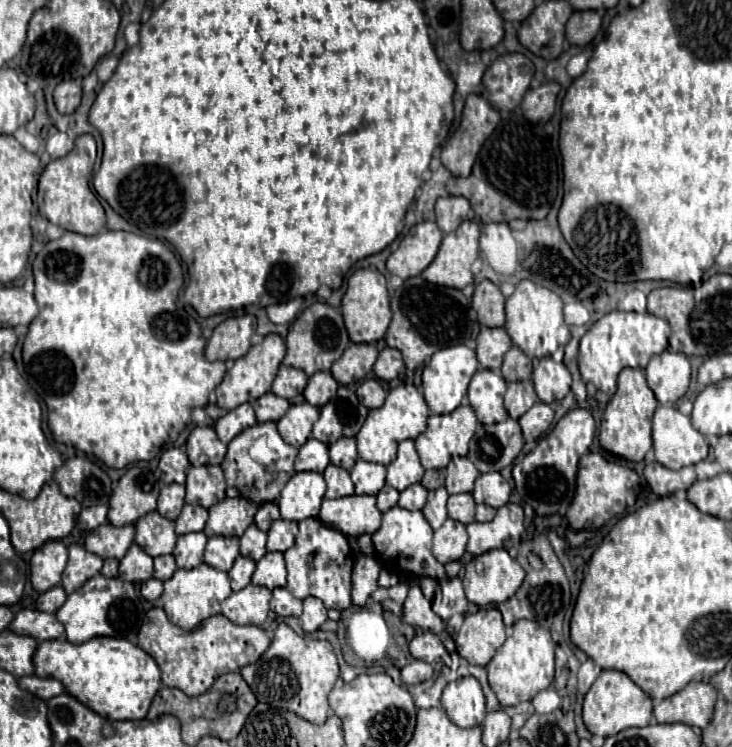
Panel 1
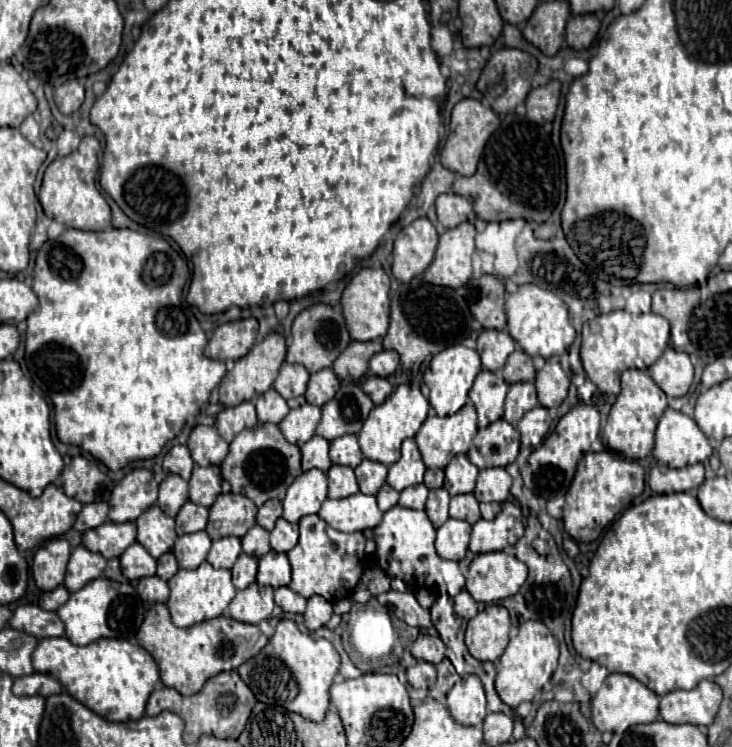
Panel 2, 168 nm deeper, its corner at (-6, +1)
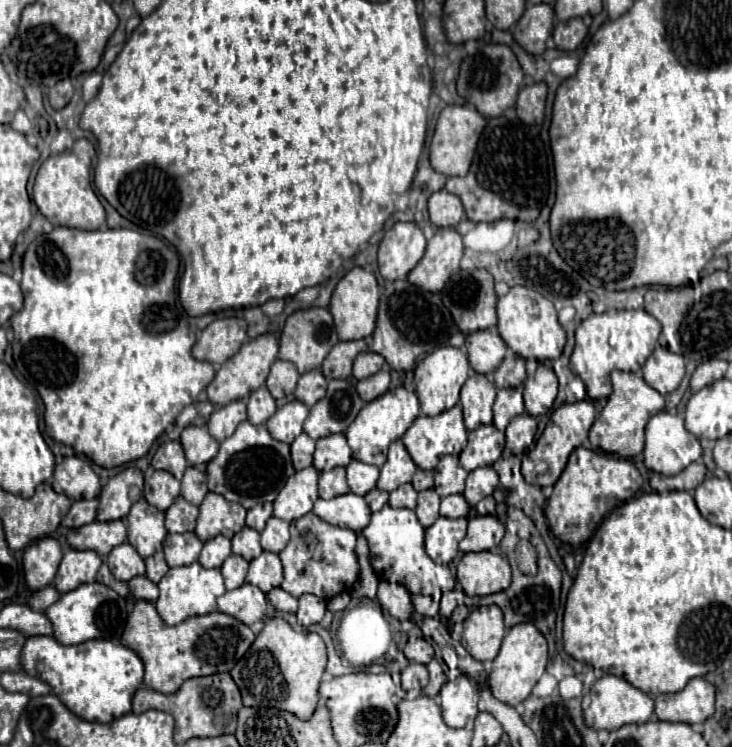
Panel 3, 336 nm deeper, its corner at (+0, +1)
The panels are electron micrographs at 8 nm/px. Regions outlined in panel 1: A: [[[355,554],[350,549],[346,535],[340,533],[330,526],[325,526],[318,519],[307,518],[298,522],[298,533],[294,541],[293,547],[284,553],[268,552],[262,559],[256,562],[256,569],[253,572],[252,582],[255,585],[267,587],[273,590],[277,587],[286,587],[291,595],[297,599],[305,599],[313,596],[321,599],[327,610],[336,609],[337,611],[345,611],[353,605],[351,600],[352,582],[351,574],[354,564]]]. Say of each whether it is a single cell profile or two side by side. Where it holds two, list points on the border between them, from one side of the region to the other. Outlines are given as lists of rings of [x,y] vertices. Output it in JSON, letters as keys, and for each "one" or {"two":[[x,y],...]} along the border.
{"A":{"two":[[284,553],[285,570],[286,586]]}}

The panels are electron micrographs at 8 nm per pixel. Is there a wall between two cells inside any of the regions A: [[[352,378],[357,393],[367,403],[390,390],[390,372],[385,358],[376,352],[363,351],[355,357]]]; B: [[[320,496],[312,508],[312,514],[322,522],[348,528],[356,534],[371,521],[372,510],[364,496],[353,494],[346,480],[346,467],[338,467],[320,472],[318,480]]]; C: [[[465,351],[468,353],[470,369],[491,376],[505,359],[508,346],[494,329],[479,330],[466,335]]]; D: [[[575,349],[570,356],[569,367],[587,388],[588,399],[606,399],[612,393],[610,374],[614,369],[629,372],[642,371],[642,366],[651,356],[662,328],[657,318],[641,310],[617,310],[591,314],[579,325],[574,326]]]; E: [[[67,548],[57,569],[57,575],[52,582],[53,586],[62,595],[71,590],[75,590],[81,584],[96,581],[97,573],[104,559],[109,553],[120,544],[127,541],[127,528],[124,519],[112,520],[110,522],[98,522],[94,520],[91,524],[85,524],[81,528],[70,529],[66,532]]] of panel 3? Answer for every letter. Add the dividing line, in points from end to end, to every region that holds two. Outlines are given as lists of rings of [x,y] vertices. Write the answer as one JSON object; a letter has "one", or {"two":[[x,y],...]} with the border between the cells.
{"A":{"two":[[386,368],[379,369],[375,373],[355,381]]},"B":{"two":[[350,491],[328,499],[320,497]]},"C":"one","D":"one","E":{"two":[[67,546],[77,549],[92,549],[104,558]]}}

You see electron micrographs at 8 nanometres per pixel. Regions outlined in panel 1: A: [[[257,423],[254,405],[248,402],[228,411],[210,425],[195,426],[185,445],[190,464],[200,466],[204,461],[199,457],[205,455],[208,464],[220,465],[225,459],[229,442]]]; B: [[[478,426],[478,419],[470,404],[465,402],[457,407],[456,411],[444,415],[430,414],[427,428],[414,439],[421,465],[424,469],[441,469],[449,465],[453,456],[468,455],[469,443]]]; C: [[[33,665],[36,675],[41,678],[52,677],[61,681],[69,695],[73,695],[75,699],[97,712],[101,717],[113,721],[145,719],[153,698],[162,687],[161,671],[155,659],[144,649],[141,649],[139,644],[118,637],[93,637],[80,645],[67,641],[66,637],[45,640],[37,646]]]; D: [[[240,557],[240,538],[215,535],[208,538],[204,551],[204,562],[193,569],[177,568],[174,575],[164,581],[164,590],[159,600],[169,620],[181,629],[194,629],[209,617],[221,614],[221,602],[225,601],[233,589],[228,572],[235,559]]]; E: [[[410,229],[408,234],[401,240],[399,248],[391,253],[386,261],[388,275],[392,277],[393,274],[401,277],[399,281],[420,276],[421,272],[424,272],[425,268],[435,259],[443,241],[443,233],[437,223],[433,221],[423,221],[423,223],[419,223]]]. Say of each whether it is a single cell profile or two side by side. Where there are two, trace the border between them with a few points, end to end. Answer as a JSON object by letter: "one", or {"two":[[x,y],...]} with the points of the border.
{"A":{"two":[[212,423],[217,436],[227,444]]},"B":"one","C":"one","D":{"two":[[203,562],[215,568],[227,572]]},"E":"one"}

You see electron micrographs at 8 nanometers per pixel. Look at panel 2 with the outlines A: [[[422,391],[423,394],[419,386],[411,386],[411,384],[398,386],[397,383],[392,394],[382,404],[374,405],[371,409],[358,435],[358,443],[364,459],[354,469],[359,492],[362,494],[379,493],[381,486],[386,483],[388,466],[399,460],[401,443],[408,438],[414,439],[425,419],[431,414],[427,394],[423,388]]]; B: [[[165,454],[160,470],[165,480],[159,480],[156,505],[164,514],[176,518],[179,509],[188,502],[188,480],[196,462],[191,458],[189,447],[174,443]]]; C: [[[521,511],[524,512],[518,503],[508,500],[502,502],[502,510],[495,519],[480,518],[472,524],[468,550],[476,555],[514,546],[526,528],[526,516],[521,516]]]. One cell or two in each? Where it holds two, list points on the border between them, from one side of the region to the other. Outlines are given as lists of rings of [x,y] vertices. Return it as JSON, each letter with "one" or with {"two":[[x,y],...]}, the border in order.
{"A":{"two":[[364,457],[380,461],[387,466]]},"B":{"two":[[163,474],[177,473],[187,481]]},"C":"one"}

